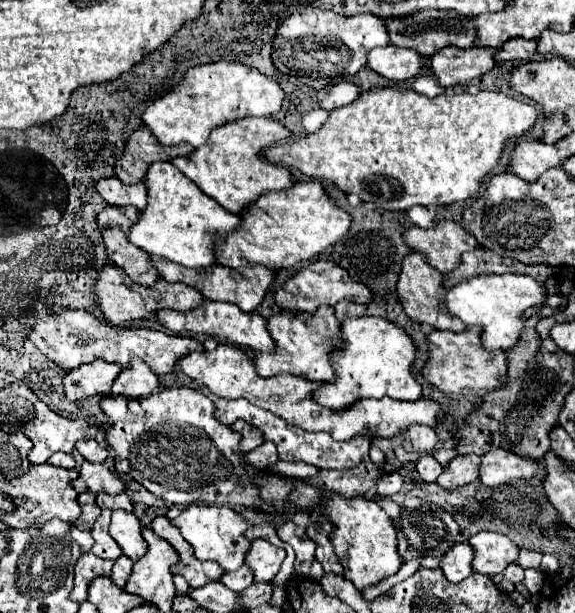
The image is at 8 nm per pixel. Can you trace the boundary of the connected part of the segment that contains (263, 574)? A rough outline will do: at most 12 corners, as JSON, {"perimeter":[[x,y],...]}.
{"perimeter":[[255,539],[245,563],[255,581],[273,581],[285,549]]}

